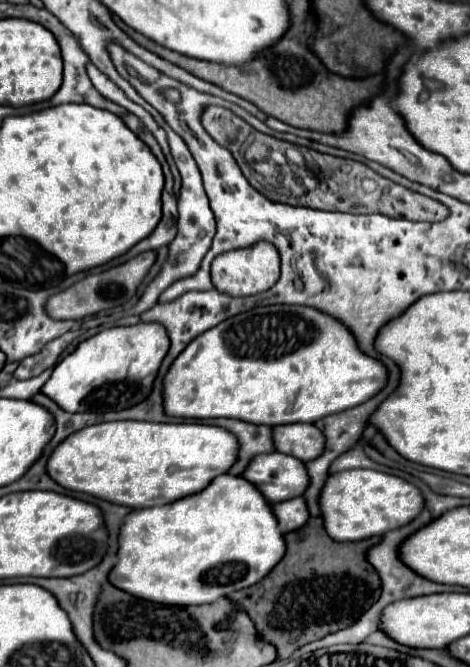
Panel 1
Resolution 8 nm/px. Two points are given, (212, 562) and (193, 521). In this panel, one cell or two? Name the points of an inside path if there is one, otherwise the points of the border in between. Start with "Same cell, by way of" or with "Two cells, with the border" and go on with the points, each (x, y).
Same cell, by way of (229, 530)

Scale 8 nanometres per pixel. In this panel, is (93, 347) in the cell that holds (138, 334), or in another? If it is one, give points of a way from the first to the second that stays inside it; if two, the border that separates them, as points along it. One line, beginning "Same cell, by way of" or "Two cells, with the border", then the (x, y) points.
Same cell, by way of (99, 347), (92, 349)

